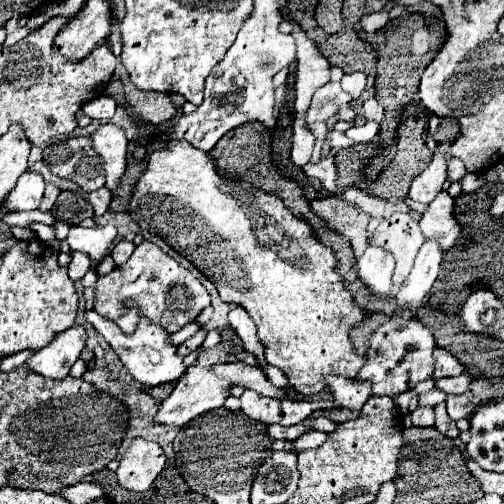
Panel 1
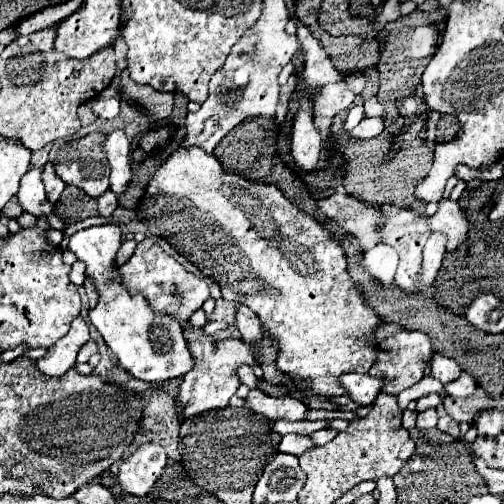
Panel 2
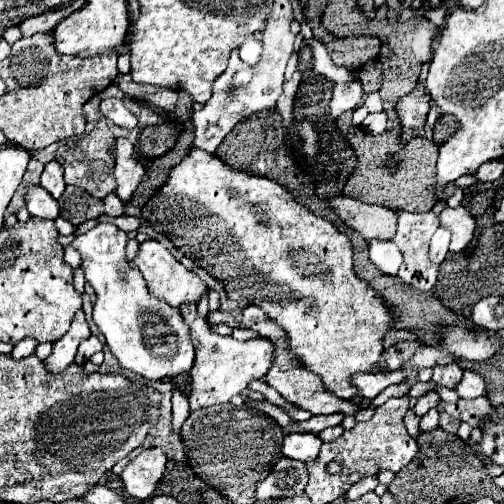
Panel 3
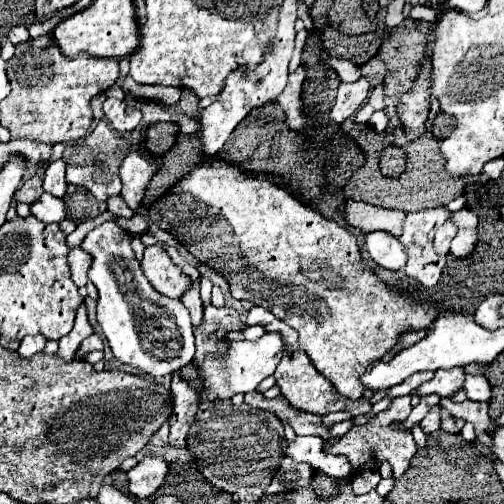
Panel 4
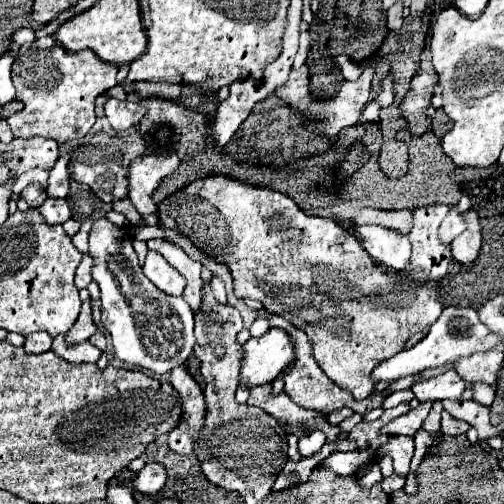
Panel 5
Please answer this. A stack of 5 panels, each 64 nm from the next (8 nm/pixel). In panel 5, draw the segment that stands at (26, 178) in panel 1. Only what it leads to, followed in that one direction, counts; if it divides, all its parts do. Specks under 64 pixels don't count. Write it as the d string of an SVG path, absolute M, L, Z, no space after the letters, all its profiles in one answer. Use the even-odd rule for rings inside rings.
M46 198L38 206L38 212L44 216L46 224L64 224L72 216L68 202L60 200L60 198Z

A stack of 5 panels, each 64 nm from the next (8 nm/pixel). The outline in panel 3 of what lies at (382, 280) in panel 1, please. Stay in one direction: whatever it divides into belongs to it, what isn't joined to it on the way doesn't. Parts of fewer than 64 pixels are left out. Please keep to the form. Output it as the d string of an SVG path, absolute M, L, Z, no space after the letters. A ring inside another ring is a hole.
M374 240L368 246L370 252L370 260L372 264L386 276L396 276L400 264L402 264L402 256L400 250L396 248L396 244L392 244L390 240Z

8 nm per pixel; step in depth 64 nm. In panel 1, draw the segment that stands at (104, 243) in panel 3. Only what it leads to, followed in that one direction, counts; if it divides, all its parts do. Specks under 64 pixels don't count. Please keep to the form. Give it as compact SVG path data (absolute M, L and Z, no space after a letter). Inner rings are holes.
M106 224L104 228L72 226L66 236L66 242L72 250L80 250L96 262L100 262L100 258L106 256L106 250L114 244L114 240L116 240L116 228L112 224ZM86 310L84 318L106 338L106 342L112 346L112 350L120 356L126 370L140 384L160 386L166 382L176 382L186 372L186 368L182 364L182 356L176 354L176 346L170 346L166 342L170 332L164 332L164 328L160 328L158 324L148 324L148 320L142 320L140 328L136 328L136 334L124 336L124 332L120 332L120 328L116 328L116 324L110 324L110 320L104 320L104 316L96 314L94 310Z

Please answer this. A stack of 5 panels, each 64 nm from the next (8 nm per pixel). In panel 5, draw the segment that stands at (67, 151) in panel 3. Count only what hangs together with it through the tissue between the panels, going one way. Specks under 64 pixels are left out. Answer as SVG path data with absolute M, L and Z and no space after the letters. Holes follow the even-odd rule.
M134 130L126 136L108 136L106 132L96 132L70 154L70 178L88 184L102 202L112 202L126 198L126 168L132 158L146 152L146 140Z

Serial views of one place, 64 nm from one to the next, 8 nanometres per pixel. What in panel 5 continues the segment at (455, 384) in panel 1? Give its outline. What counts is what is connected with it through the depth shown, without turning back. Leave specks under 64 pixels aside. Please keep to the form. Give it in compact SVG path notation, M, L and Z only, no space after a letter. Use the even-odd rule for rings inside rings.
M474 382L470 384L470 388L474 390L474 400L478 404L484 404L484 406L490 406L492 400L494 400L494 388L484 384L484 382Z

